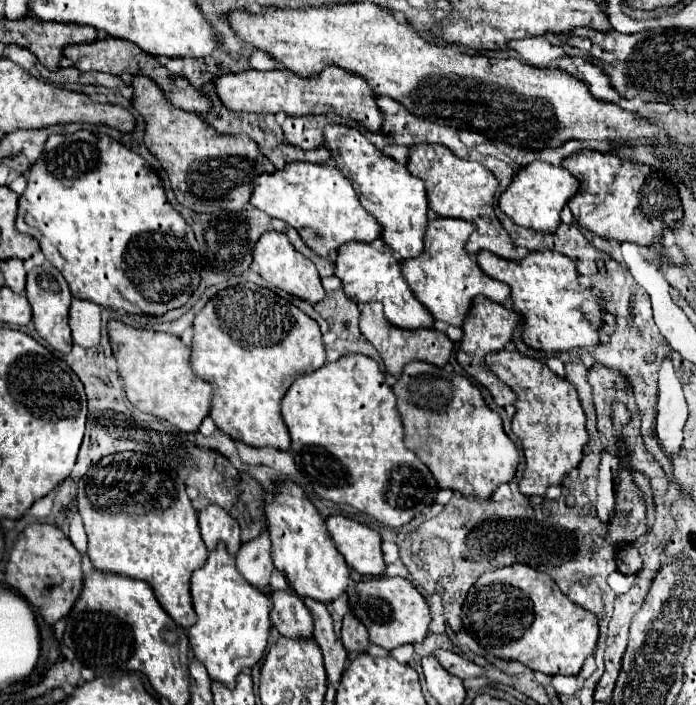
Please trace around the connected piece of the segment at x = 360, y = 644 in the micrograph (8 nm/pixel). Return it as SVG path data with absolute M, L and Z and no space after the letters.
M348 612L344 616L344 624L342 624L342 636L340 636L344 648L348 652L366 652L368 648L368 632L366 626L352 614Z

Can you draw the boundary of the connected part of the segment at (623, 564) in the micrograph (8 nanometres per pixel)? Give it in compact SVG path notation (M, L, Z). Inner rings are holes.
M624 544L616 550L616 564L618 564L618 572L630 576L630 574L638 574L642 570L642 558L640 552L634 544Z

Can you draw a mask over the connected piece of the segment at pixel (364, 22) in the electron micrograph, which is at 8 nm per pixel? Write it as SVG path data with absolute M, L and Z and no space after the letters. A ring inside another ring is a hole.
M372 2L298 10L268 8L262 14L232 12L228 14L228 20L238 38L268 52L274 60L282 62L298 76L318 74L326 66L342 66L344 70L362 74L362 78L366 78L370 86L374 86L376 94L398 100L416 116L426 118L434 124L454 126L458 130L468 128L486 136L488 140L498 140L512 146L516 144L520 148L524 146L528 150L540 152L546 148L558 148L568 140L640 140L658 136L658 126L650 124L634 112L622 110L618 104L594 98L586 84L576 80L568 72L554 68L534 68L514 58L468 56L450 48L430 44L422 36L418 36L410 22L398 22L394 12Z

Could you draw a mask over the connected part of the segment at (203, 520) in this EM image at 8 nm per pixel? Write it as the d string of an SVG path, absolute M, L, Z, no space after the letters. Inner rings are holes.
M208 504L204 510L198 512L200 532L202 540L208 550L214 550L214 546L224 540L230 554L236 554L240 548L240 526L238 522L218 504Z

